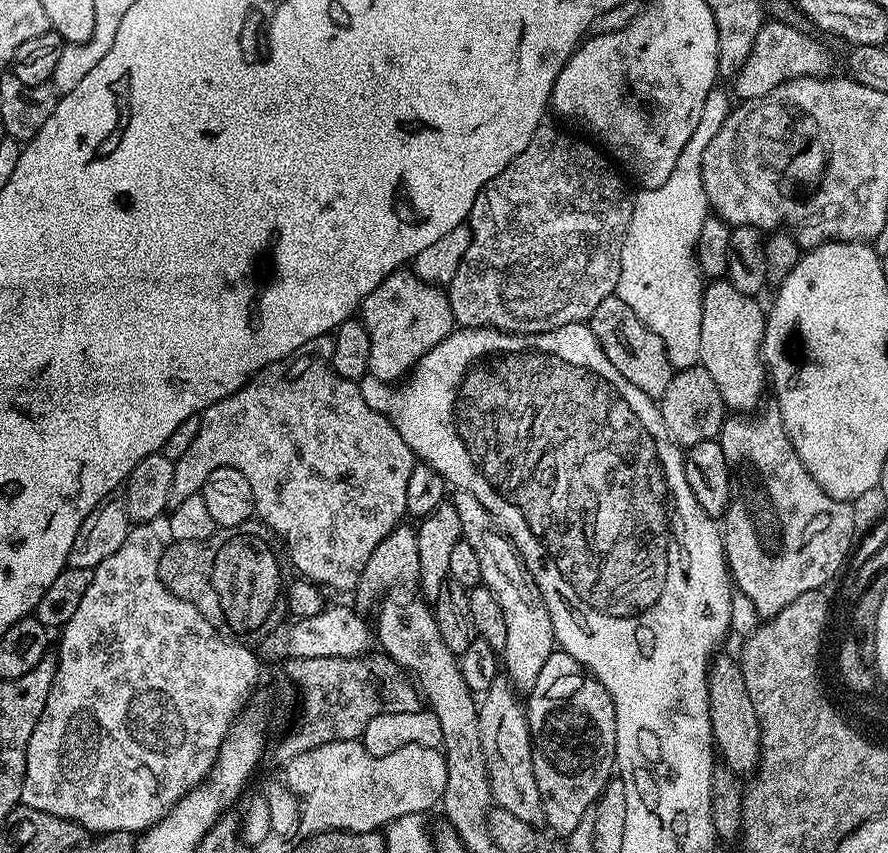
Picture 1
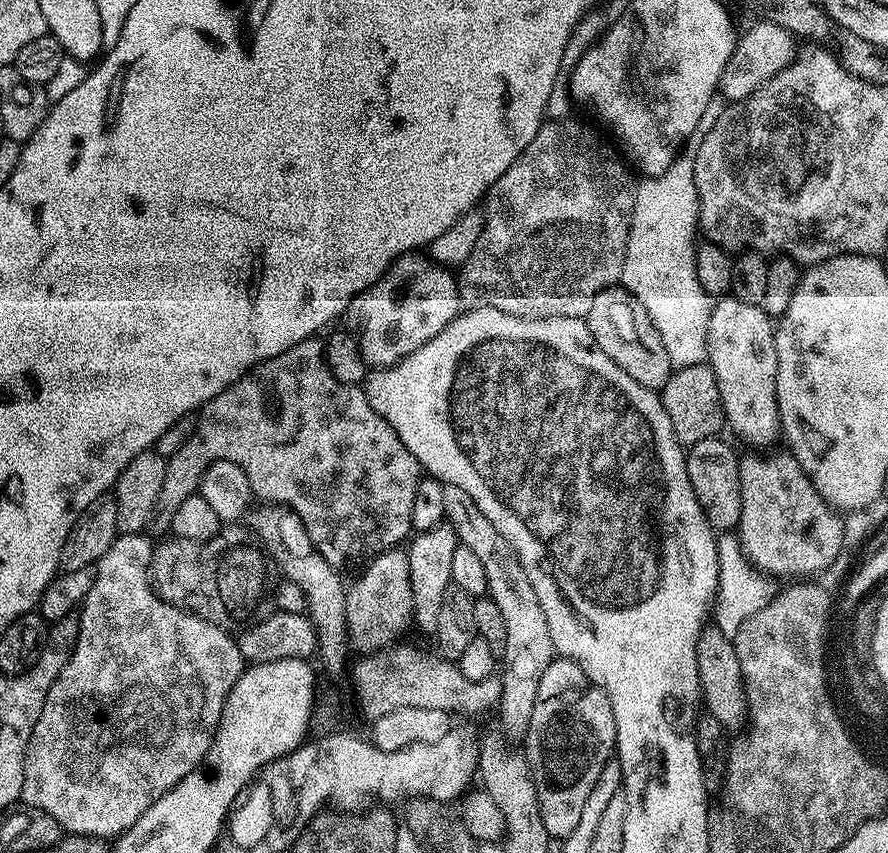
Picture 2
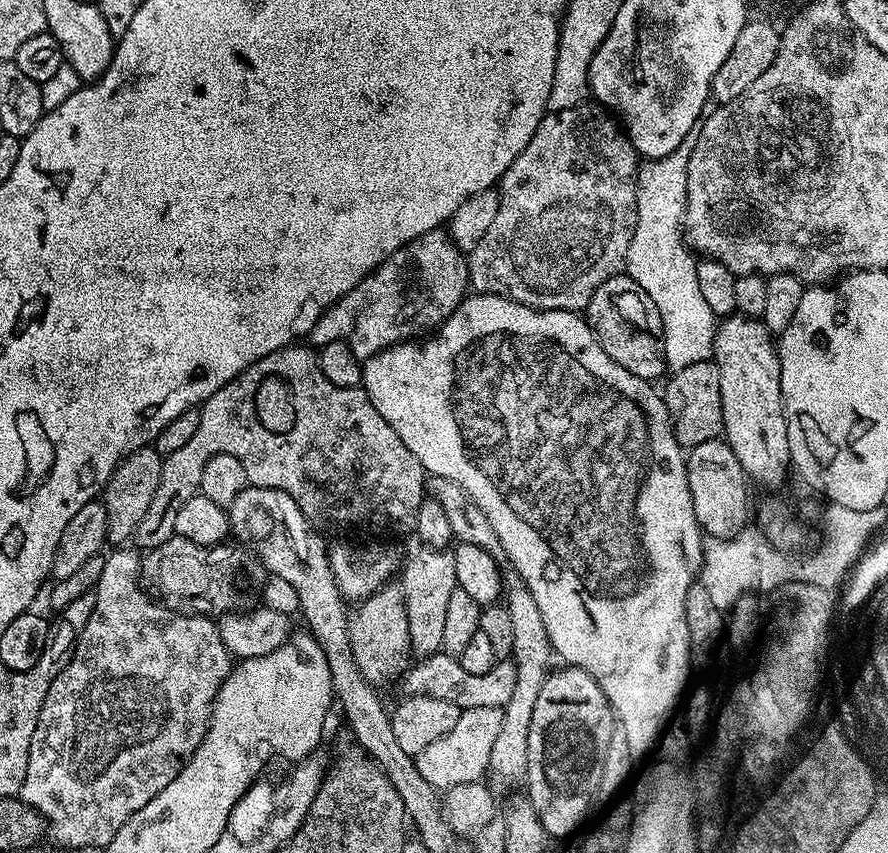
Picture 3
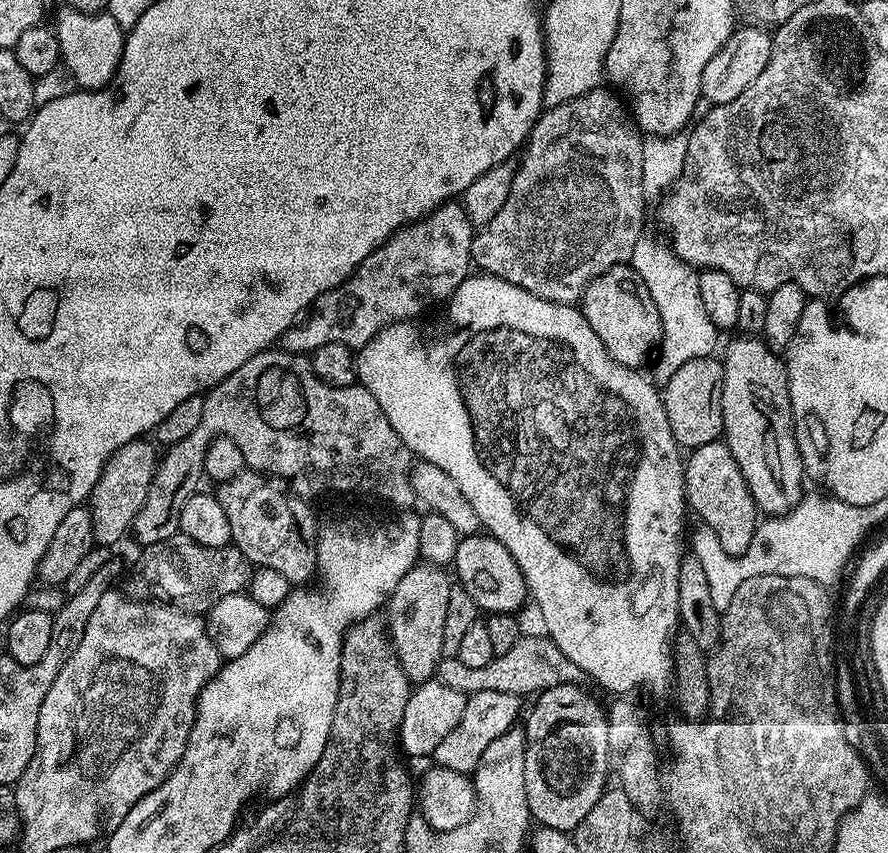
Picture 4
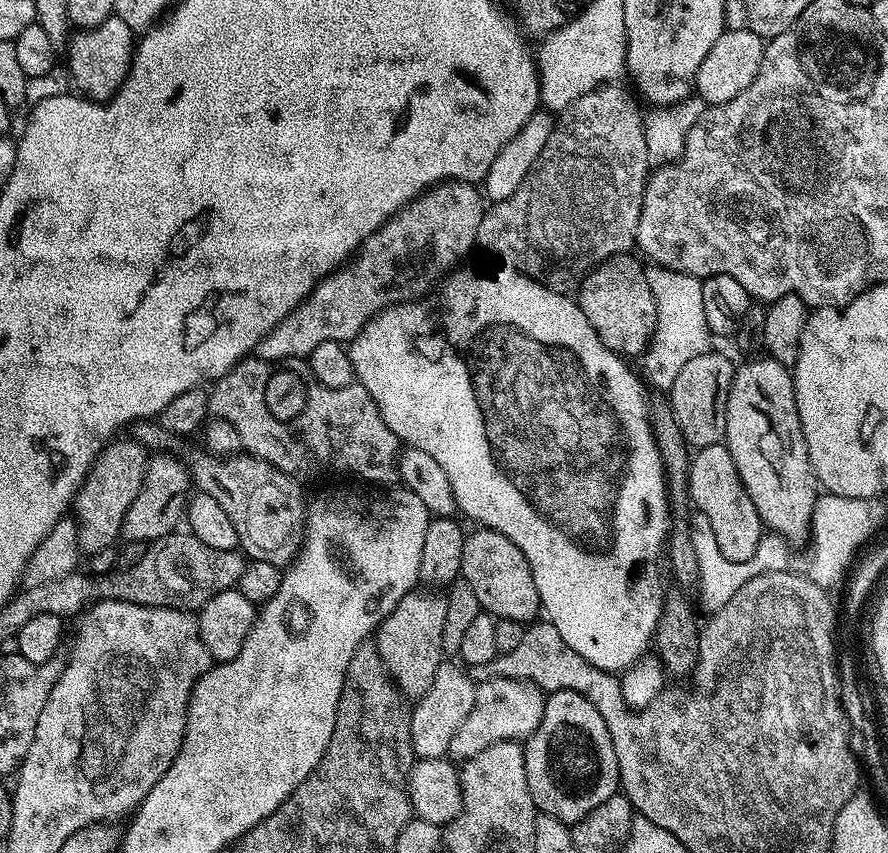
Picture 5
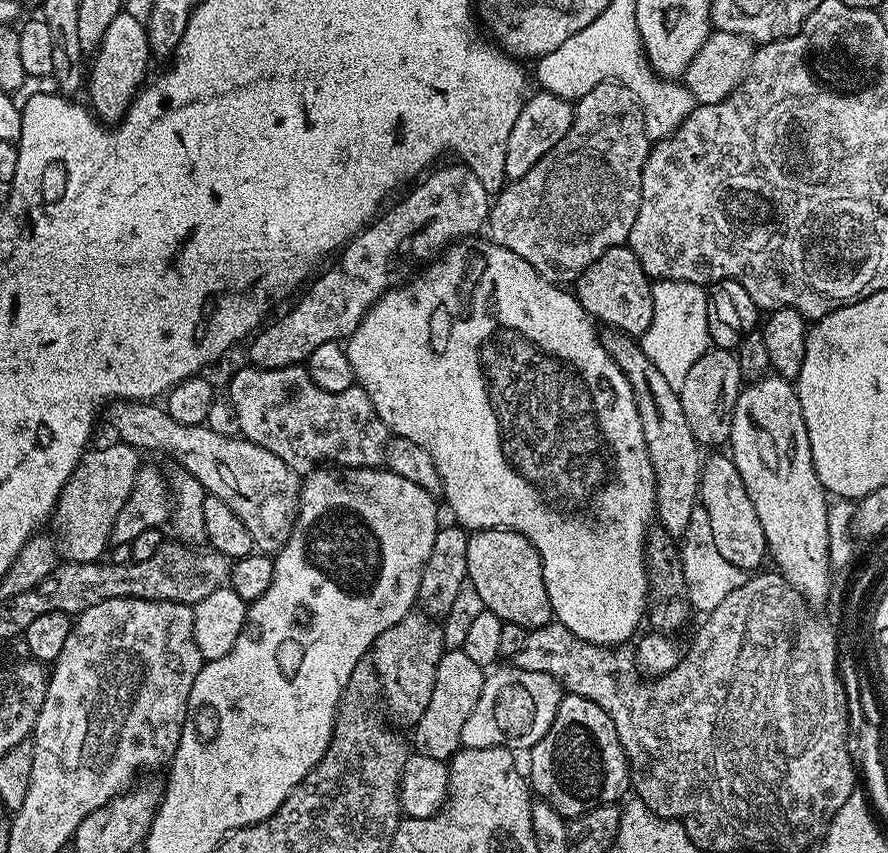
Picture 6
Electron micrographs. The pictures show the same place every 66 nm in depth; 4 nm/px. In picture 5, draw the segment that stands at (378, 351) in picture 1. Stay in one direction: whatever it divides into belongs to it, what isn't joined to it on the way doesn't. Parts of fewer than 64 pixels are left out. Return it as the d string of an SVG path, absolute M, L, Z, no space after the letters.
M443 180L440 184L432 185L431 188L424 191L416 200L411 200L406 207L395 212L374 234L370 234L370 238L366 238L366 242L356 249L352 259L349 260L343 268L337 268L336 271L331 272L327 278L317 282L309 296L307 296L293 312L286 314L286 318L282 318L282 322L278 322L274 326L274 330L270 330L270 334L266 334L266 338L262 338L258 342L258 346L254 349L255 355L262 360L304 360L322 342L338 342L339 344L351 342L351 340L379 314L380 309L390 308L393 304L407 304L410 300L419 300L429 295L429 293L443 281L444 277L463 261L460 259L462 259L471 248L475 249L477 247L476 235L478 234L478 226L482 222L485 211L486 204L482 199L481 189L477 187L475 183L466 180Z

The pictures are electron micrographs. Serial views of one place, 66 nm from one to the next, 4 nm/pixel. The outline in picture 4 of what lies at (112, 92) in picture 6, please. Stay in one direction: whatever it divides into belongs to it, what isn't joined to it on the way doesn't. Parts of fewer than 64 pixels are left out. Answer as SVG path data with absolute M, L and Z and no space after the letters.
M67 6L61 8L56 16L54 31L58 38L63 67L74 78L77 89L105 88L120 67L120 59L126 47L125 29L120 28L106 10L91 13L79 12Z

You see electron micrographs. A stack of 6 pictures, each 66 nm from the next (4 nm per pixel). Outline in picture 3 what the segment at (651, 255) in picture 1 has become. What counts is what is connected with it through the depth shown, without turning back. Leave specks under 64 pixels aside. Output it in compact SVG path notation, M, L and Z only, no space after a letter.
M699 127L692 128L690 134L686 134L686 138L682 142L682 146L678 146L678 150L674 154L666 154L666 158L658 158L657 160L644 160L638 168L638 199L640 208L636 211L636 226L634 228L634 238L630 242L630 250L628 251L628 263L626 265L627 275L634 278L634 282L638 282L638 286L642 286L642 290L646 290L646 294L650 294L650 302L654 302L654 306L658 306L658 314L662 318L662 326L664 327L664 362L672 372L682 370L686 366L694 366L694 362L702 362L703 360L712 360L712 343L716 340L716 329L718 327L718 318L710 310L710 306L702 299L702 289L698 286L698 274L696 273L697 257L693 255L687 244L684 243L684 207L686 206L686 166L688 165L688 153L694 150L694 142L698 142Z

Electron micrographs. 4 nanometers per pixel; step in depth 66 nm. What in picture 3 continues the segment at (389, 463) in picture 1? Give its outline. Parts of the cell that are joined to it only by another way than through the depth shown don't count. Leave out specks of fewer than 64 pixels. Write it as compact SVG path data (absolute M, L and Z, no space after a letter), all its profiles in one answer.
M296 347L280 348L263 356L199 405L200 421L195 421L190 440L163 457L158 488L154 490L154 498L150 498L150 506L146 506L146 514L142 514L142 522L138 522L136 527L134 544L137 549L162 546L162 542L176 535L174 522L178 509L186 503L186 498L199 493L202 470L206 462L219 452L234 454L234 458L242 462L249 485L290 494L290 498L298 502L302 514L306 514L309 524L317 529L372 523L376 528L415 533L418 510L426 499L426 473L422 462L418 462L418 458L414 458L414 453L406 447L406 442L394 434L394 426L378 414L363 387L334 386L334 382L322 374L317 353L311 347Z

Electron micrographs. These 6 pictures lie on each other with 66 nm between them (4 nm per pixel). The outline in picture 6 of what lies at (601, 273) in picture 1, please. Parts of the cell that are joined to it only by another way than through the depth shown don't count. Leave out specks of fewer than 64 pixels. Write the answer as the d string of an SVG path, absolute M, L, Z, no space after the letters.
M614 80L597 82L590 94L574 104L572 125L567 134L544 155L522 178L511 181L491 201L488 209L487 235L498 246L514 250L526 258L542 278L552 284L571 285L606 250L627 245L642 194L642 170L650 141L642 118L640 103L625 84Z

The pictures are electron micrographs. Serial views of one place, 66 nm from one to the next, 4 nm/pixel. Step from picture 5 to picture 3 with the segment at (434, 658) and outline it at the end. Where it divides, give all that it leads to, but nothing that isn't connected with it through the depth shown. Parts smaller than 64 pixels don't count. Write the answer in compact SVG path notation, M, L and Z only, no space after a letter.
M420 546L405 564L403 561L402 572L403 568L404 577L399 577L398 583L404 590L406 602L408 643L417 657L431 656L442 649L442 638L446 634L446 614L450 610L450 594L454 594L458 586L454 574L454 551Z

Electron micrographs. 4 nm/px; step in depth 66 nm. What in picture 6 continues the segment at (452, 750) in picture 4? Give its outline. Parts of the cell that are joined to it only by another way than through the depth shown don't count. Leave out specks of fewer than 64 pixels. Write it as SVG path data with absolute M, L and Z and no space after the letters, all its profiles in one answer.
M515 666L497 667L497 672L489 671L484 678L482 694L478 706L466 718L460 735L465 748L510 748L530 750L550 730L554 714L562 699L562 689L550 674L538 670L522 670Z

